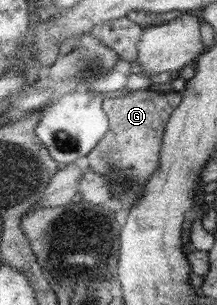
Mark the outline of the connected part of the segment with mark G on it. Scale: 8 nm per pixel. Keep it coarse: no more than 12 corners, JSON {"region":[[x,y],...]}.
{"region":[[179,92],[105,98],[88,155],[125,208],[160,168]]}

